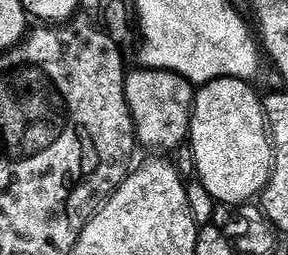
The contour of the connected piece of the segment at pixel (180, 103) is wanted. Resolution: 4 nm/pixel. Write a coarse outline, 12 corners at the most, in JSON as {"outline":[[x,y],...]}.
{"outline":[[167,69],[130,70],[138,144],[190,138],[196,86]]}

